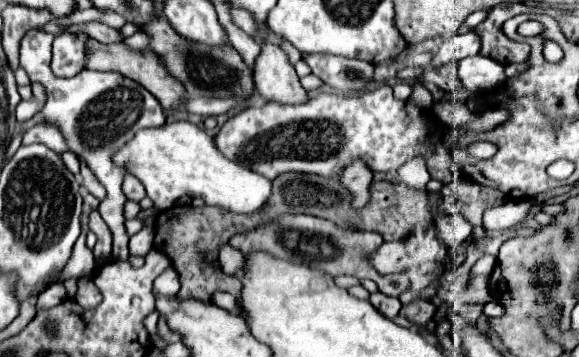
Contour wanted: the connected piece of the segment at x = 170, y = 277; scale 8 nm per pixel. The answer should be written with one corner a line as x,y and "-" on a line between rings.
166,268
156,280
154,280
154,292
158,294
166,294
166,296
172,296
172,294
178,294
180,290
180,282
178,282
178,276
174,272
174,268

